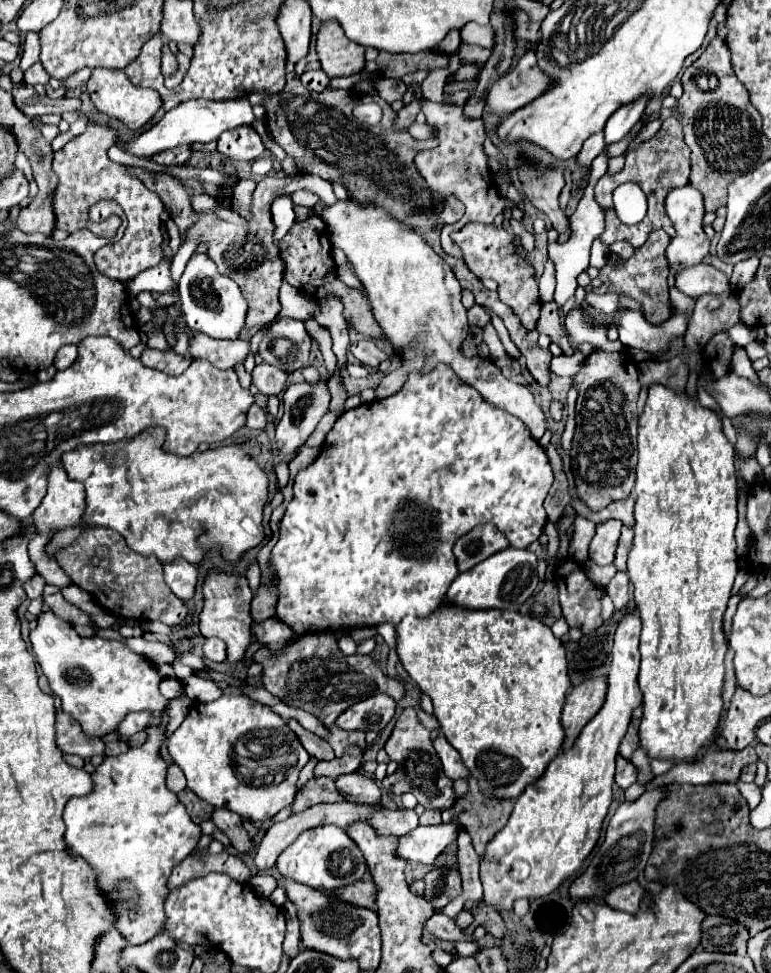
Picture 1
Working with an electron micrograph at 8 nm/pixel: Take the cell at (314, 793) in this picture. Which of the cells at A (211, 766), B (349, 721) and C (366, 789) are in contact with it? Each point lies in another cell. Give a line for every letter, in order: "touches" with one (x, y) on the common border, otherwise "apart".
A: touches (294, 797)
B: apart
C: touches (339, 790)

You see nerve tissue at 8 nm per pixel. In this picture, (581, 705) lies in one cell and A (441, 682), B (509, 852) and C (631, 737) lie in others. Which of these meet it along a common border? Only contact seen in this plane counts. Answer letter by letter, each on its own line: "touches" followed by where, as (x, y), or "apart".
A: touches (561, 716)
B: touches (592, 717)
C: apart

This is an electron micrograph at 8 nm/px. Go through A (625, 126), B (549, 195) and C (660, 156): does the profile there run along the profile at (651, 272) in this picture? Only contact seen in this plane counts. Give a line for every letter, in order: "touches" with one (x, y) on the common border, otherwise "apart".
A: apart
B: apart
C: touches (648, 236)

